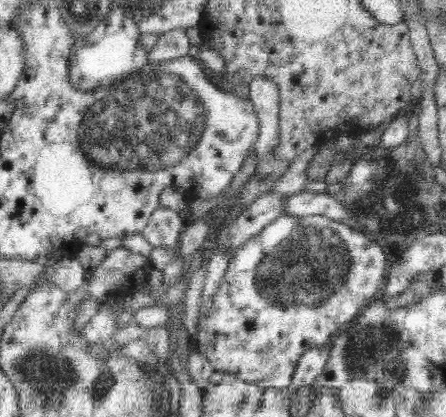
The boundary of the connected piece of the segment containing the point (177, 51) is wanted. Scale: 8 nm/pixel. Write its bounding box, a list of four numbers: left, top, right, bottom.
[147,28,190,63]

